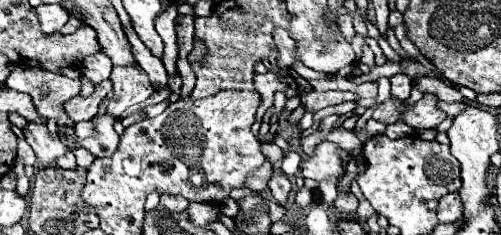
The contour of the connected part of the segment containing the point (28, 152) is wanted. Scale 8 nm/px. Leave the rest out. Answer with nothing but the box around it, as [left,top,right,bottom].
[17,139,35,165]

